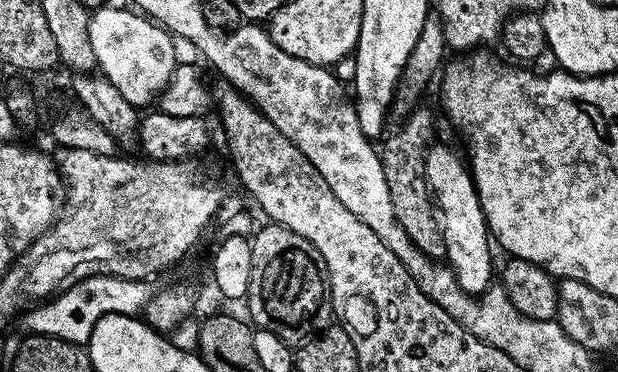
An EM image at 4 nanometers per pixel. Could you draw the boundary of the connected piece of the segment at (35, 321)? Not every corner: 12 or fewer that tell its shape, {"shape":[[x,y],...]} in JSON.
{"shape":[[89,276],[20,317],[22,333],[88,345],[107,314],[137,316],[149,286]]}

